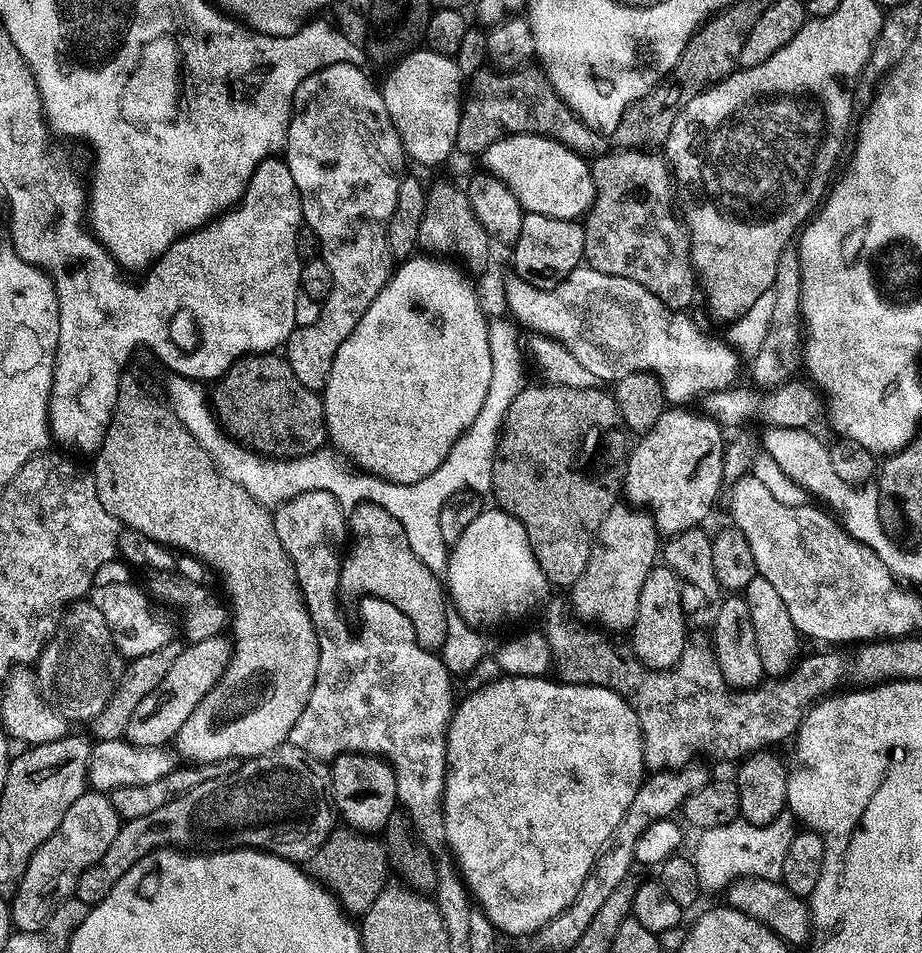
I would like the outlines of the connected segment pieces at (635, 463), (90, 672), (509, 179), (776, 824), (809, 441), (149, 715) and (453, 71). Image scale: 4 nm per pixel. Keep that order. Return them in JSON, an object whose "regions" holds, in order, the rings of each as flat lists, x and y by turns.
{"regions":[[[684,406,669,407,648,432,639,437,640,440,631,445,628,454,628,465,624,475,623,495,628,496,629,505,646,510,656,522,656,531,661,534,685,532,691,528,701,527,704,519,712,512,716,499,720,496,720,483,726,479,724,470,724,450,726,447,725,433,721,425,711,416,699,411,687,412]],[[77,602,61,616,60,625,49,638,47,646,41,650,40,659,34,665,34,675,40,695,55,712,62,714,69,722,75,720,91,722,114,694,125,667,125,661,117,650,115,642,112,641,110,626,106,626,106,618,102,618,102,610,98,610,98,606,90,602]],[[502,136,482,153,482,160,483,167,512,191,525,212,580,220,596,196,589,161,544,136]],[[787,810,778,814,769,825,752,825,739,819,726,826,703,829,699,833,700,841,696,844,694,855,701,889,708,891,709,888,716,892,720,888,721,891,744,876,780,880,782,862,786,862,786,850,790,850,790,842,797,831,794,817]],[[765,427,764,446,762,452,774,458,781,467,782,473,808,492,809,497,821,500,834,513,841,528,851,539,860,544,872,544,876,537,884,532,884,524,880,521,880,500,882,493,875,483,869,482,859,486,842,482,830,462,829,445,823,444,816,432,807,428,769,428]],[[224,634,206,638,202,642,191,642,181,647,178,658,174,658,174,666,166,670,166,678,162,678,162,682,158,682,156,689,146,694,142,702,138,702,138,710,130,714,130,722,126,726,123,739,133,746,154,746,155,748,175,741,186,718,194,714,198,702,206,698,206,694,228,668,232,650,233,645,229,637]],[[419,48,401,56,382,80,386,110,407,157,424,166,434,166,453,153,460,109,464,97,464,77,455,59,429,48]]]}

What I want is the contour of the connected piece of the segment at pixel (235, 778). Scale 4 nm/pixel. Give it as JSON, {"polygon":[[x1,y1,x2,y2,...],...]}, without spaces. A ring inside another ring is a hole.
{"polygon":[[289,742,270,750,261,756,254,756,243,761,244,772,232,772,223,780,216,776,213,780,204,780,193,786,189,792,173,795,170,802,158,806,151,814,143,818,125,820,118,830,118,838,110,842,110,850,98,858,94,866,90,866,78,878,74,896,89,906,102,902,110,890,146,854,157,848,173,850,195,850,200,854,222,852,237,848,251,848,257,852,269,852,283,860,307,862,314,853,326,842,334,827,334,805,330,799,330,784,320,773,321,765,313,757]]}

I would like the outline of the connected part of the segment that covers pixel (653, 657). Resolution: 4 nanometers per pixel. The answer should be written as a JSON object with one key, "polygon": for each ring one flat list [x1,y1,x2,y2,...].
{"polygon":[[667,566,652,567,650,574,646,574,646,582,642,582,642,594,638,598,638,614,634,626,630,629,630,637,632,636,632,648,636,651,633,652,635,659,647,668,667,670,674,667,682,658,682,650,686,647,686,640,684,640,686,604,684,608,684,600,680,597,680,588,682,589,682,581]]}

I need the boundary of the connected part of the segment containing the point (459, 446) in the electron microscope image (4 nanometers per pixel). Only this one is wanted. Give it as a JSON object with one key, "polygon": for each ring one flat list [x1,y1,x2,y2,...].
{"polygon":[[511,319,508,320,492,320,488,326,488,341,490,342,490,362,492,363,492,373,490,374,490,390,486,394,486,402,482,402,482,410,478,410,478,418,474,418,474,422,466,431,458,438,458,442,454,442,454,446,450,450,450,454,442,462,442,466,438,466,438,470,434,470,434,474,430,474,426,478,422,478,413,484,405,484,403,486,382,486,381,481,376,478,364,478,368,480,348,480,344,484,344,492,348,496,352,496,355,492,365,492,365,497,370,498,371,503,382,506,389,512,393,518,398,521,404,528,405,537,412,532,420,532,420,544,416,544,414,554,420,559,430,571,439,573,448,562,449,545,442,540,441,531,438,526,439,511,442,510,442,504,446,502,452,494,463,493,467,490,469,493,488,494,492,491,492,471,494,470,494,458,496,457,496,444,500,441,500,433,504,426,504,415,508,412,510,402,514,402,514,398,520,392,524,376,524,368,520,365,520,354,522,358,522,344,516,341,517,325]]}

